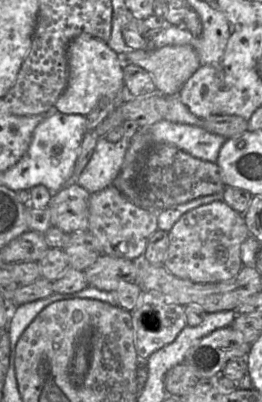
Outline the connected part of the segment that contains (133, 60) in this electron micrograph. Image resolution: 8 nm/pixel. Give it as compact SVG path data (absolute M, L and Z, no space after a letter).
M189 45L164 46L154 50L127 47L121 57L123 63L138 65L150 73L156 91L166 97L177 95L201 65L198 54Z

